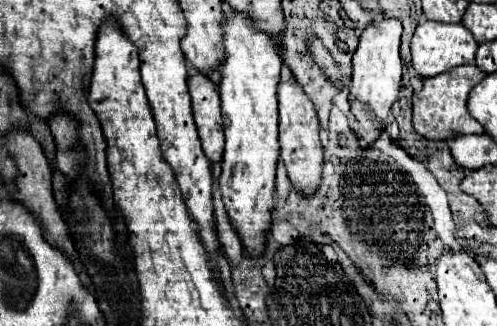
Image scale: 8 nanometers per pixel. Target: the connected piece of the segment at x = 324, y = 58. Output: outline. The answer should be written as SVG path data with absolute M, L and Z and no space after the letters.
M310 39L310 51L312 51L316 63L326 71L326 75L328 75L330 79L334 79L334 83L338 83L340 71L338 71L338 67L336 67L332 55L326 51L326 47L324 47L318 39Z

